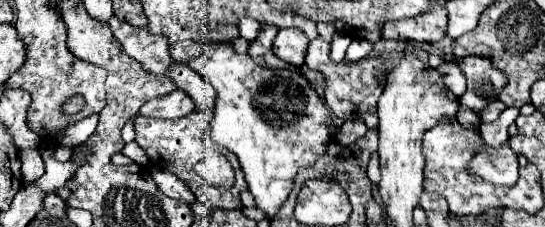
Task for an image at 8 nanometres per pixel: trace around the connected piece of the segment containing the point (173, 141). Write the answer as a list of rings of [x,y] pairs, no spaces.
[[[192,111],[190,115],[182,117],[182,119],[176,119],[176,121],[160,121],[160,119],[152,119],[152,117],[136,117],[134,121],[134,129],[136,129],[136,143],[148,153],[148,157],[152,159],[150,163],[158,169],[168,169],[172,171],[174,175],[178,175],[190,189],[192,193],[196,195],[198,201],[202,203],[210,203],[212,207],[220,207],[220,209],[236,209],[240,207],[240,193],[244,189],[248,189],[246,185],[246,179],[244,179],[244,173],[238,175],[238,159],[228,151],[224,153],[228,157],[228,161],[234,165],[234,171],[236,171],[236,183],[230,191],[220,191],[216,189],[214,185],[206,183],[196,171],[194,171],[194,165],[204,157],[204,149],[212,145],[212,139],[210,139],[210,121],[212,121],[212,115],[210,113],[200,113],[200,111]]]

